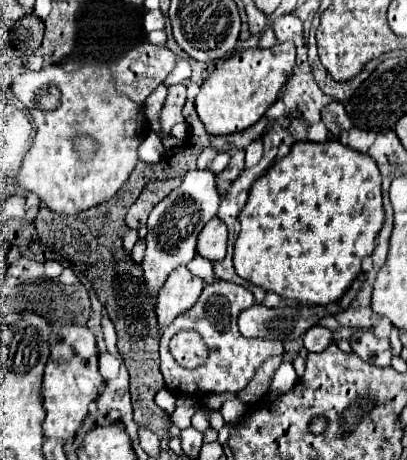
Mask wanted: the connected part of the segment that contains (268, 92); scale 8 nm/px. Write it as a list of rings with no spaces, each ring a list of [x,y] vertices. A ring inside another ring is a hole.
[[[292,41],[276,43],[274,47],[262,49],[252,47],[232,53],[228,59],[216,63],[214,73],[202,83],[200,93],[194,101],[196,111],[212,135],[226,135],[232,131],[244,131],[256,119],[264,117],[268,107],[278,99],[278,91],[284,87],[296,65],[296,45]]]

